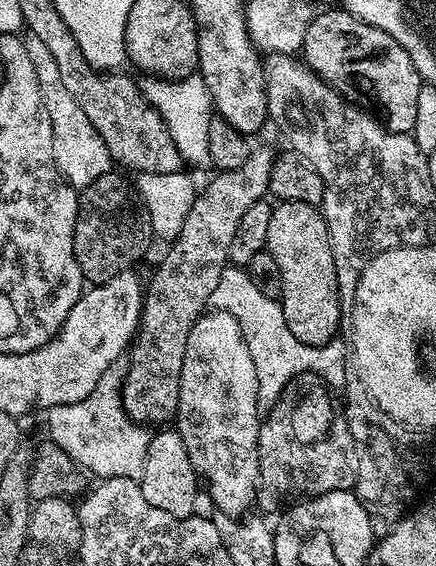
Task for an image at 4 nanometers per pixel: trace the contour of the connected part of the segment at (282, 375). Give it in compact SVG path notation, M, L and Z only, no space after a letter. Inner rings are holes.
M227 267L223 275L219 275L219 284L215 291L211 291L209 305L213 309L222 309L231 315L239 323L243 331L243 339L247 343L247 351L251 351L251 359L255 363L255 375L259 379L259 395L257 396L258 414L264 415L278 404L279 390L283 382L296 370L301 370L311 365L311 355L317 355L315 351L309 351L309 345L305 345L291 331L285 322L285 316L281 310L280 300L264 297L251 283L248 272L241 267Z

